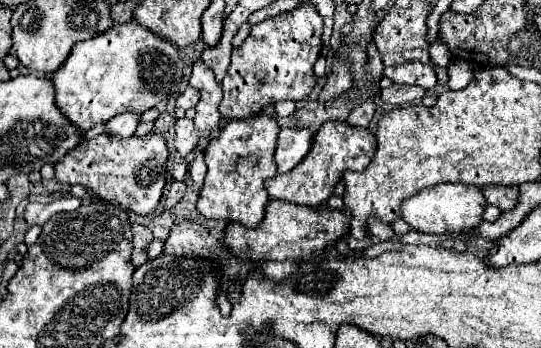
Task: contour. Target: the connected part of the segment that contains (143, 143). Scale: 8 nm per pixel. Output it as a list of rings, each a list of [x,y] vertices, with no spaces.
[[[101,133],[95,139],[83,141],[63,161],[55,163],[55,179],[65,185],[83,185],[101,201],[147,217],[159,203],[167,177],[169,147],[163,135],[131,135],[129,139]]]

